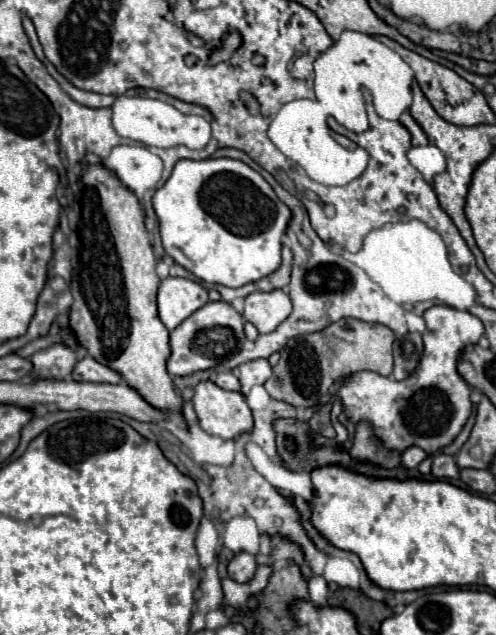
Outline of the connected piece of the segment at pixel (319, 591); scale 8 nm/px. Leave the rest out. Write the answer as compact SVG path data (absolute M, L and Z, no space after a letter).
M312 575L308 581L308 591L310 591L310 599L314 601L314 605L324 605L326 597L328 597L328 583L322 575Z

